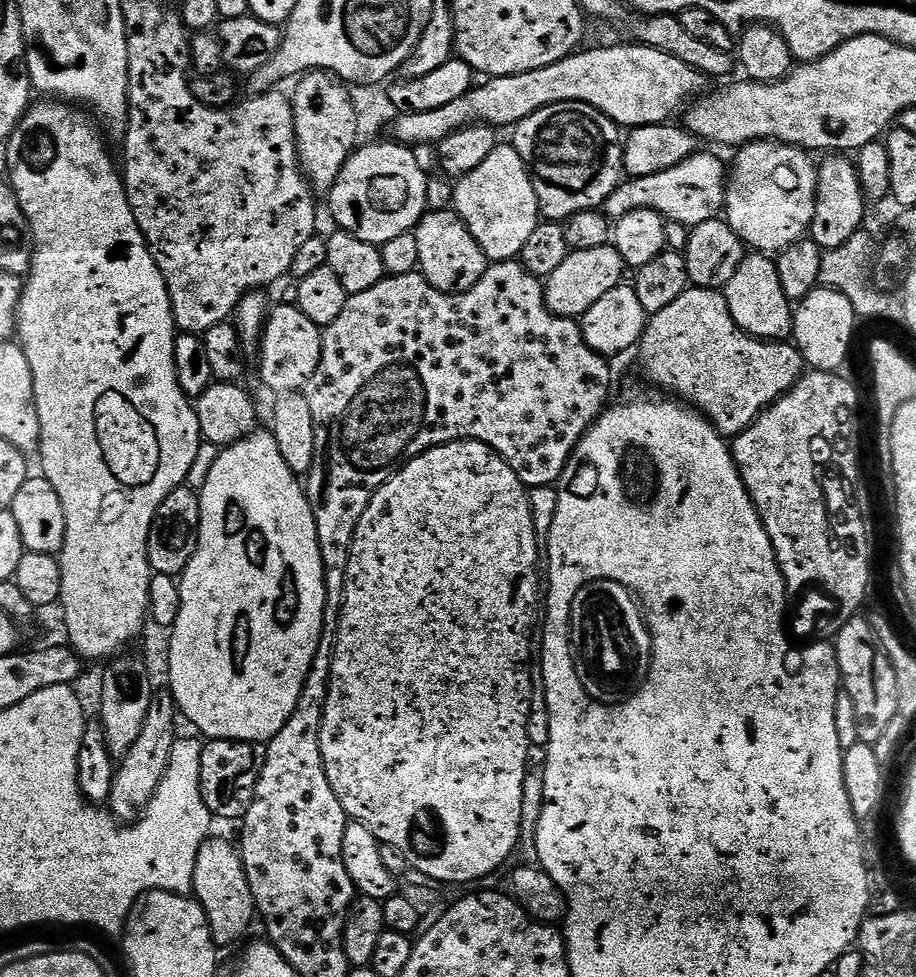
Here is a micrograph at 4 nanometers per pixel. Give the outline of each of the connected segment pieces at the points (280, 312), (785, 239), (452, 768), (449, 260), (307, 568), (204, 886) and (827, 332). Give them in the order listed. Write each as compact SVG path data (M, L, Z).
M295 303L280 304L271 309L264 322L264 334L260 338L260 376L272 394L299 392L310 382L318 362L322 358L321 325L310 322Z
M760 140L743 145L730 173L725 189L724 216L731 229L753 251L779 254L803 239L811 229L816 209L817 174L819 172L813 155L803 148L780 141Z
M455 440L449 444L443 444L437 448L431 448L420 456L409 460L396 475L391 476L383 486L375 489L372 500L366 506L362 518L356 527L354 542L350 550L350 562L346 570L346 586L344 587L344 609L338 626L338 642L334 646L334 662L330 670L330 682L328 683L328 697L324 707L322 718L322 730L320 731L320 745L322 746L322 762L326 770L326 778L338 798L342 802L344 812L353 821L370 826L381 844L394 846L408 859L409 868L417 868L422 874L428 876L429 881L440 884L472 884L483 881L484 877L499 873L499 868L512 856L512 851L517 851L521 843L520 827L522 826L522 788L526 778L530 774L528 768L528 752L530 745L526 726L530 718L530 702L532 701L532 663L534 660L534 636L532 632L532 619L538 616L538 600L536 595L541 595L542 580L536 577L536 567L541 563L538 558L538 546L536 545L536 531L534 530L534 518L528 501L529 489L514 474L514 470L493 450L489 444L483 444L477 440Z
M427 211L424 217L416 223L414 229L418 238L418 258L420 259L419 273L443 292L465 292L482 278L482 274L489 266L489 258L474 242L474 234L462 222L462 218L455 211L445 212Z
M257 430L251 436L219 449L219 456L211 466L205 485L200 494L200 529L198 530L198 546L194 550L194 558L186 566L179 577L180 609L176 612L176 625L171 625L172 645L170 646L169 682L173 700L176 702L179 715L184 716L201 732L201 737L208 740L251 740L267 742L273 740L286 726L290 714L294 714L294 706L298 706L298 698L304 689L308 672L316 657L316 651L324 629L326 614L326 582L324 581L324 563L322 550L318 542L318 530L314 522L312 507L308 501L305 485L293 474L290 466L282 459L278 451L278 442L274 442L271 431Z
M210 838L198 850L198 862L192 879L194 899L200 903L202 910L208 916L212 939L217 945L236 944L248 932L252 919L257 919L258 913L254 894L250 890L250 882L246 878L244 864L240 860L237 845L228 840Z
M818 286L800 300L793 311L792 340L811 369L841 371L850 352L856 323L858 317L853 303L844 294L833 288Z

